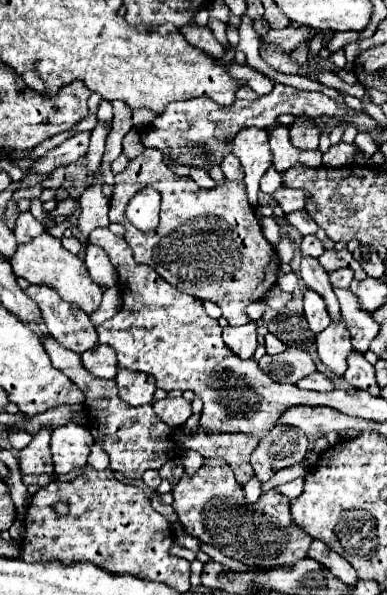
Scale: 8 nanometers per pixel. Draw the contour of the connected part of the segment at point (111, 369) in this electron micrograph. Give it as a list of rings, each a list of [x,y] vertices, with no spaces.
[[[96,345],[94,349],[86,351],[82,355],[82,363],[84,367],[102,379],[114,379],[118,365],[116,365],[116,353],[110,345]]]

